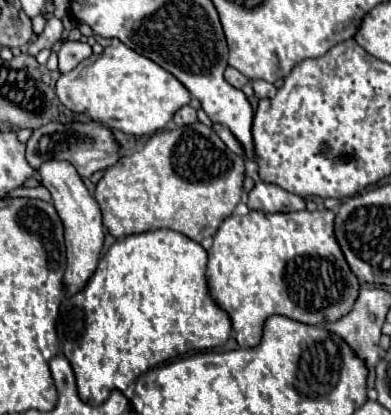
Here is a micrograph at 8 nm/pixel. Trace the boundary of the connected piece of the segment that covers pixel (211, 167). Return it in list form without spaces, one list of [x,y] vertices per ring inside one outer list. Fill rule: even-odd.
[[[197,122],[193,126],[175,128],[167,132],[157,132],[145,144],[143,150],[123,156],[113,168],[105,170],[97,184],[95,200],[103,212],[103,226],[113,238],[125,238],[129,234],[141,234],[157,228],[169,228],[185,234],[187,238],[201,242],[217,232],[219,224],[233,214],[241,200],[245,178],[243,158],[233,154],[223,140],[205,124]]]

